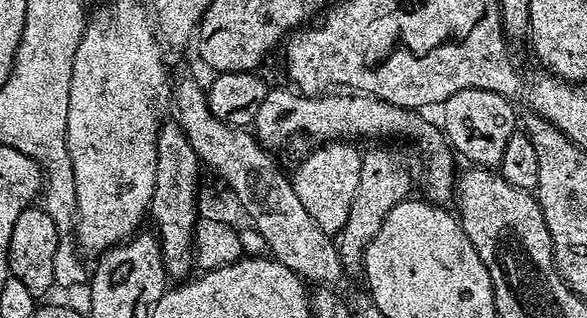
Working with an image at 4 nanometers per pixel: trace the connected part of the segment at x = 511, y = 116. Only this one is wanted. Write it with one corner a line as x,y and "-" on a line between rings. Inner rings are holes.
462,89
454,93
442,105
444,111
444,128
442,134
448,140
451,150
461,160
469,159
472,165
479,165
489,169
499,168
502,153
506,149
506,141
514,134
518,127
518,115
513,100
504,95
490,93
490,89

